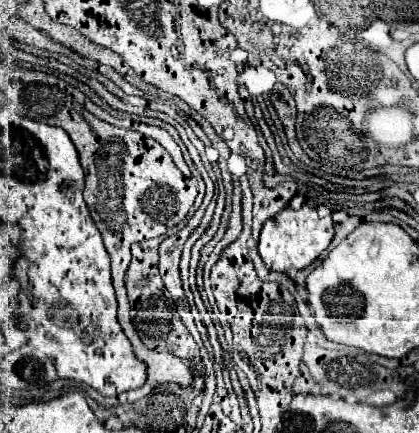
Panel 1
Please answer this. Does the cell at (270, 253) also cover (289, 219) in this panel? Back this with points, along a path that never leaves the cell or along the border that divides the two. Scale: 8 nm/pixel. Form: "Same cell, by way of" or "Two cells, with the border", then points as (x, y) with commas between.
Same cell, by way of (276, 236)

